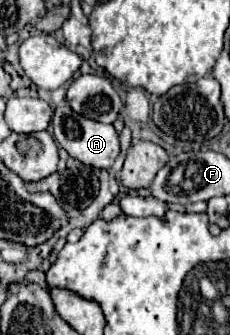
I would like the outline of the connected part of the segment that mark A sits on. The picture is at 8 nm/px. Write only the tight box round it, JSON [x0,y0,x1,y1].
[52,106,120,170]

